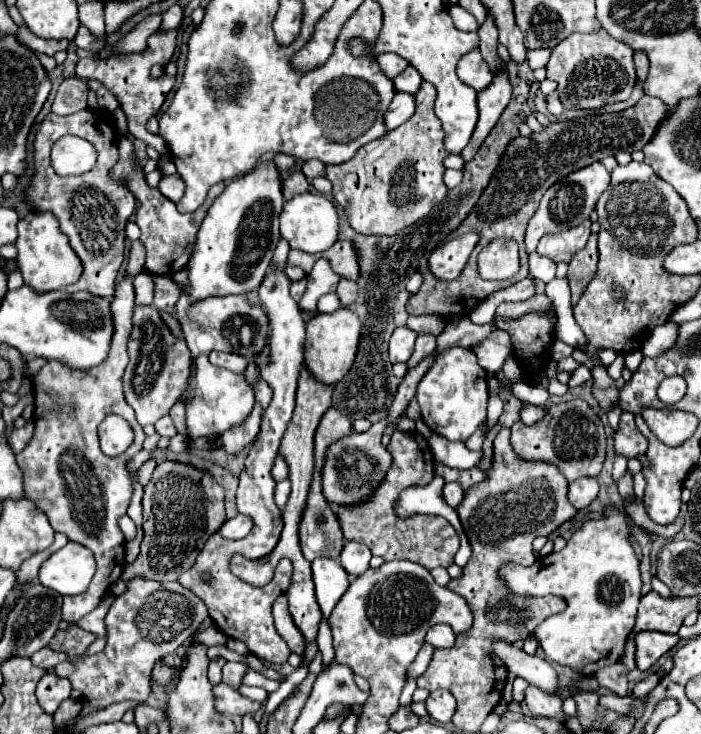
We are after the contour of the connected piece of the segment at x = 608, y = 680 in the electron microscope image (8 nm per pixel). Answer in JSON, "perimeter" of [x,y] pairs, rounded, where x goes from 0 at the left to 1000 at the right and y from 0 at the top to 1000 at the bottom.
{"perimeter":[[[887,903],[879,906],[862,906],[862,911],[850,914],[850,925],[859,936],[876,941],[879,947],[896,947],[896,911]]]}

